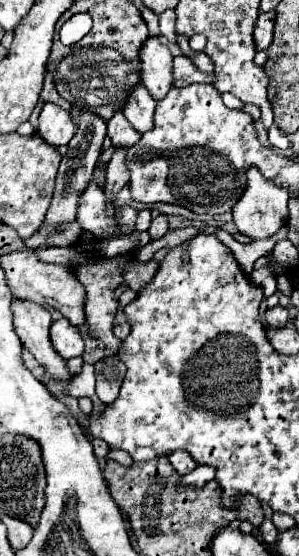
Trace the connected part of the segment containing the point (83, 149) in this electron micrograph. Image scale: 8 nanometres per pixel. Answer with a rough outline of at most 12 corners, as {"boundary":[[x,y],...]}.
{"boundary":[[81,113],[59,165],[45,227],[75,221],[107,123]]}

